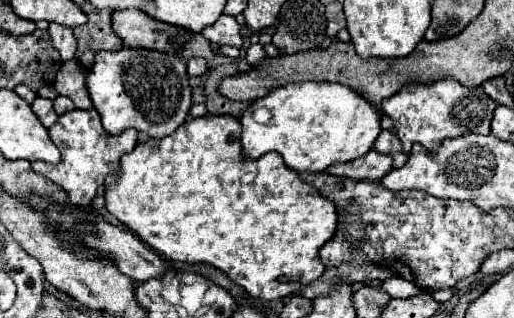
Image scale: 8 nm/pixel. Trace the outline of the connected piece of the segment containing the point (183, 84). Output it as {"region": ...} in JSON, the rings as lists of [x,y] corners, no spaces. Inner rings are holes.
{"region":[[[124,46],[118,52],[98,52],[86,84],[108,134],[134,128],[146,132],[150,138],[164,138],[186,122],[192,106],[192,86],[186,64],[176,56],[156,50]]]}

